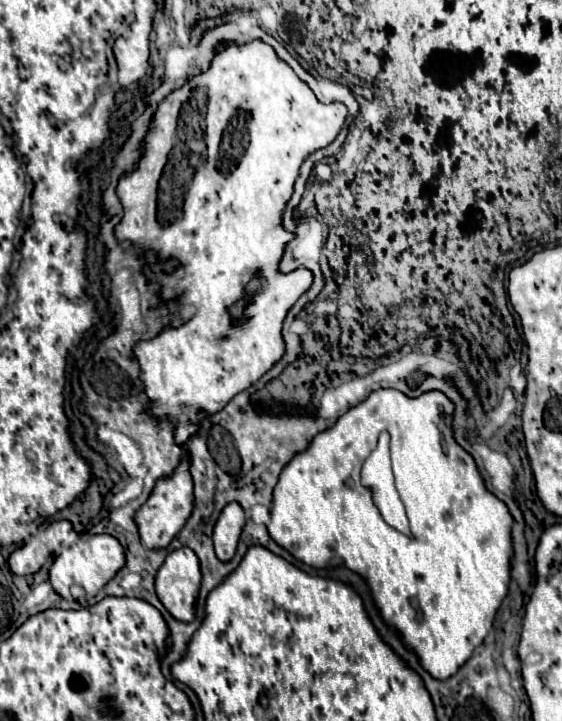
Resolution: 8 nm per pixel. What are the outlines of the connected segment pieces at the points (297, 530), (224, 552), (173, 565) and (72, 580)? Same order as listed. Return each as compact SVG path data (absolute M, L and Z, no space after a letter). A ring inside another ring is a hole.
M378 389L378 391L372 391L360 405L348 409L338 421L336 425L328 427L326 431L322 431L320 435L316 435L316 439L312 439L312 443L308 445L308 451L300 451L300 455L294 455L292 461L288 463L288 467L284 467L284 471L280 473L280 479L274 487L274 501L272 501L272 509L270 509L270 523L268 523L268 533L270 537L280 545L284 547L294 559L302 561L308 565L308 559L310 559L310 551L322 551L322 543L326 543L338 557L344 559L344 565L356 573L360 573L370 589L372 589L372 595L374 595L374 601L384 617L384 621L388 625L392 625L394 629L400 631L402 635L402 641L406 647L410 647L412 651L416 651L422 667L434 677L434 679L448 679L450 675L454 675L472 655L472 651L484 641L484 637L488 635L488 631L492 629L494 625L494 617L496 617L496 611L502 603L502 599L506 597L508 593L508 587L512 583L512 515L506 507L504 501L500 501L494 493L490 493L486 489L486 483L484 483L484 477L480 475L478 467L476 467L476 461L472 459L470 453L466 453L454 439L454 431L452 431L452 419L454 419L454 403L442 393L442 391L426 391L422 393L420 397L412 399L408 395L404 395L402 391L396 391L396 389ZM382 431L390 431L390 453L392 453L392 467L394 467L394 477L396 477L396 489L400 493L400 499L406 507L406 513L408 513L408 521L410 521L410 531L414 537L406 537L402 533L398 533L396 529L392 529L380 515L376 503L374 503L374 497L372 497L372 491L368 487L364 487L360 483L360 469L366 460L366 457L372 453L376 441L378 441L378 435Z
M228 503L222 509L220 519L216 521L216 527L214 527L214 535L212 535L214 551L220 561L228 561L234 557L236 543L238 543L244 523L246 523L244 511L238 503Z
M192 549L172 551L156 573L154 587L160 603L178 621L194 619L194 599L200 589L200 563Z
M82 535L72 547L64 549L50 567L50 583L54 591L72 601L70 585L82 585L86 591L86 597L94 597L114 575L118 569L122 569L126 563L124 559L124 547L114 539L112 535Z

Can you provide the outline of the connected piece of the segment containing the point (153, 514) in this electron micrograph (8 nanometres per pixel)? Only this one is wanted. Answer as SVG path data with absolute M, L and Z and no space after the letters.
M184 455L176 465L176 471L168 479L160 479L160 483L154 485L148 501L136 511L134 523L140 531L144 547L150 547L150 549L166 547L190 517L194 507L194 497L192 497L192 475L188 467L190 467L190 457Z

